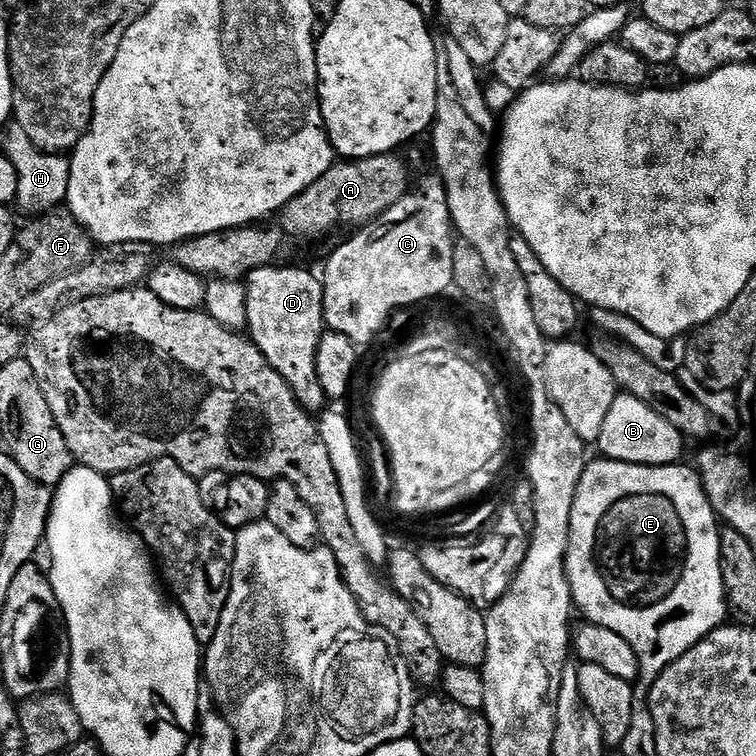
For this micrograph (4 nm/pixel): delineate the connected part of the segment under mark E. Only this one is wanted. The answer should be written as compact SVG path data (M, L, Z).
M596 458L596 461L585 463L584 473L578 482L578 490L574 494L574 506L570 510L570 538L566 554L566 574L570 582L573 605L584 615L583 619L590 624L606 626L606 630L614 630L614 634L622 634L626 642L630 642L630 650L638 658L640 675L638 684L644 690L652 687L653 682L663 674L666 666L670 666L686 650L690 650L702 638L706 638L716 628L729 619L730 609L728 597L724 595L724 579L722 578L722 562L720 561L720 529L718 517L708 501L704 484L700 481L700 473L695 467L684 465L684 462L674 464L627 464L621 460Z

